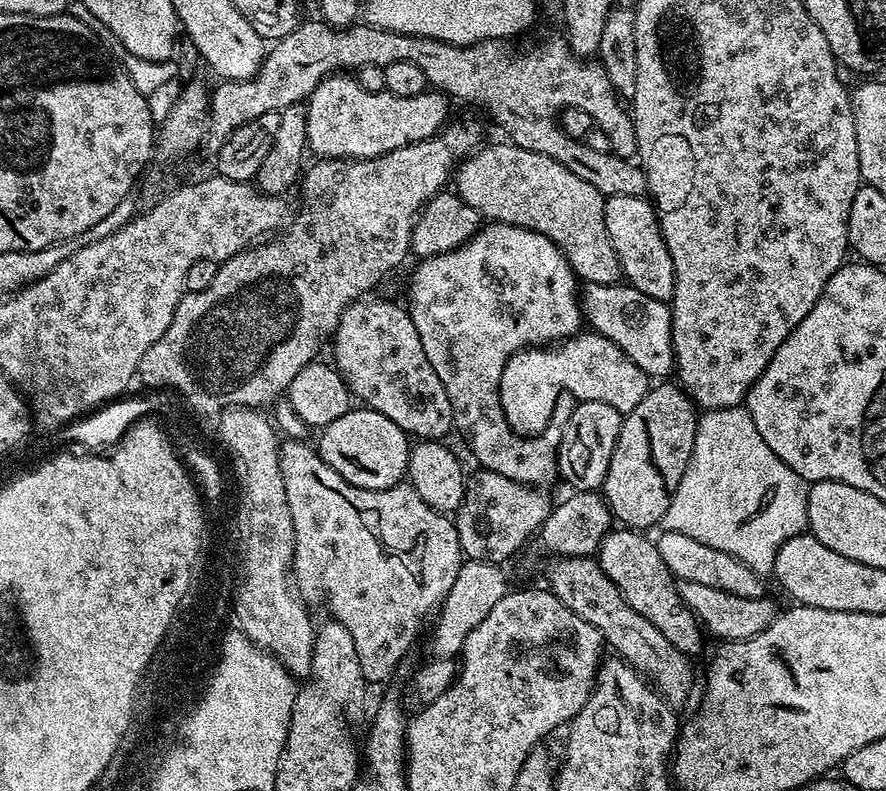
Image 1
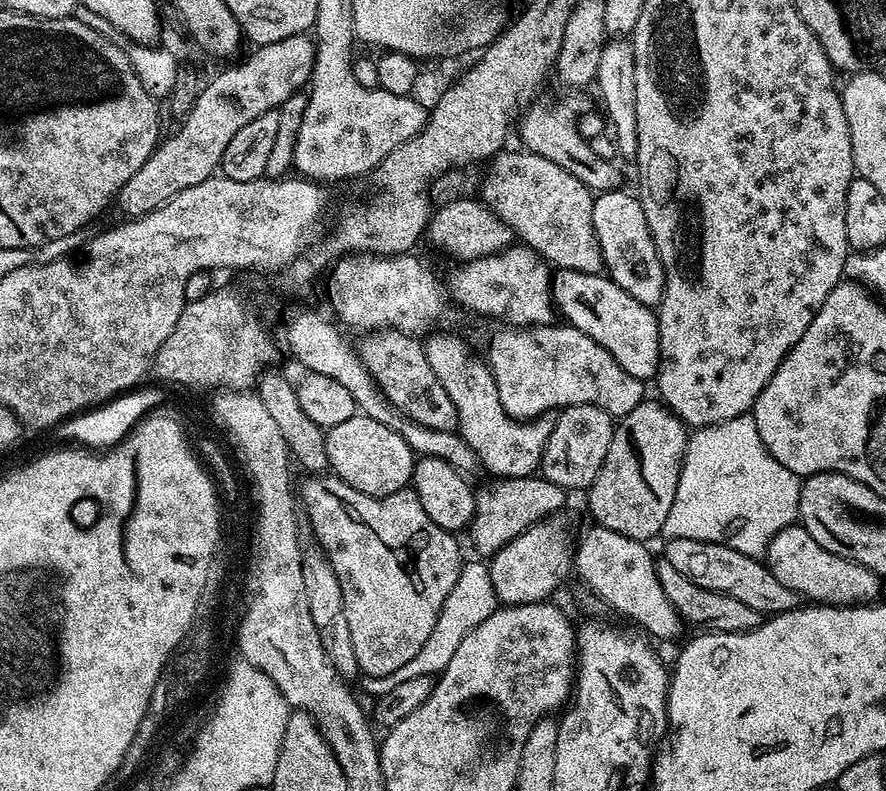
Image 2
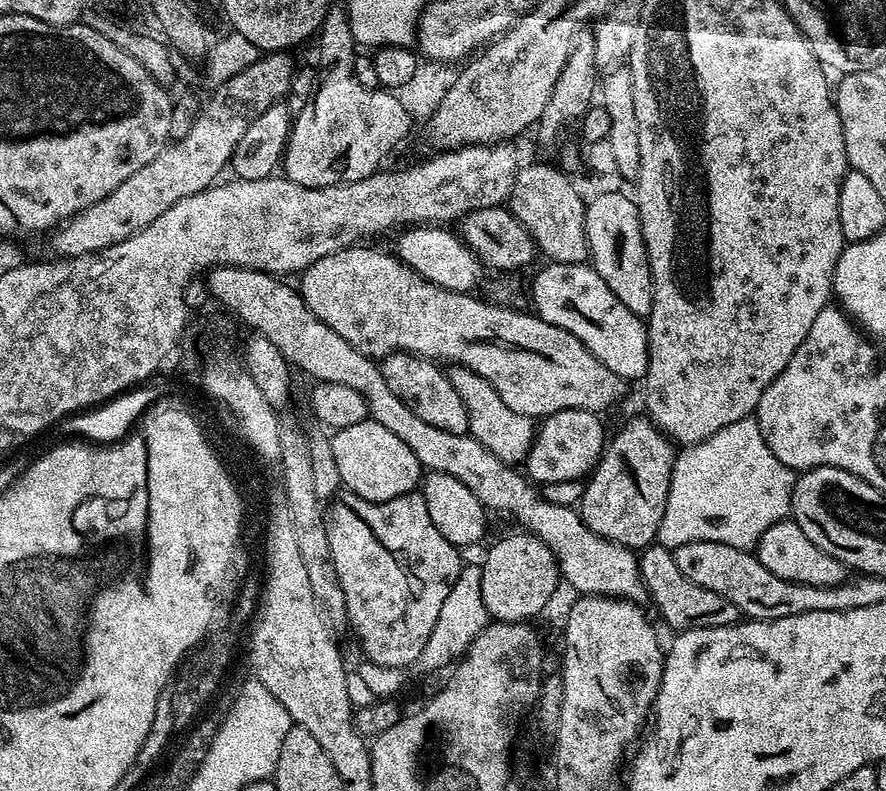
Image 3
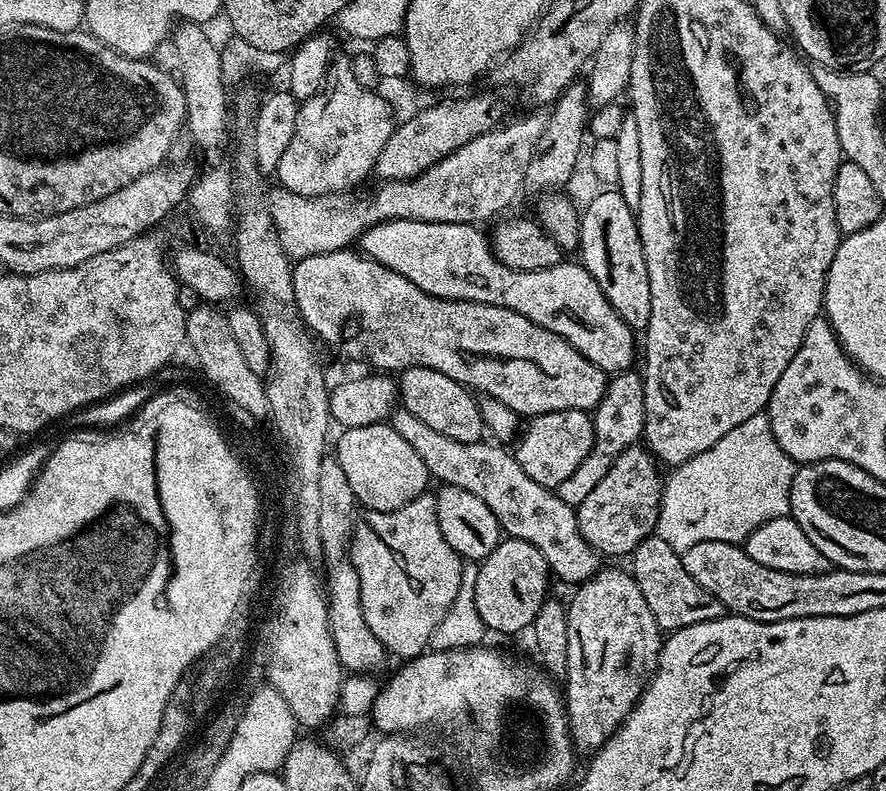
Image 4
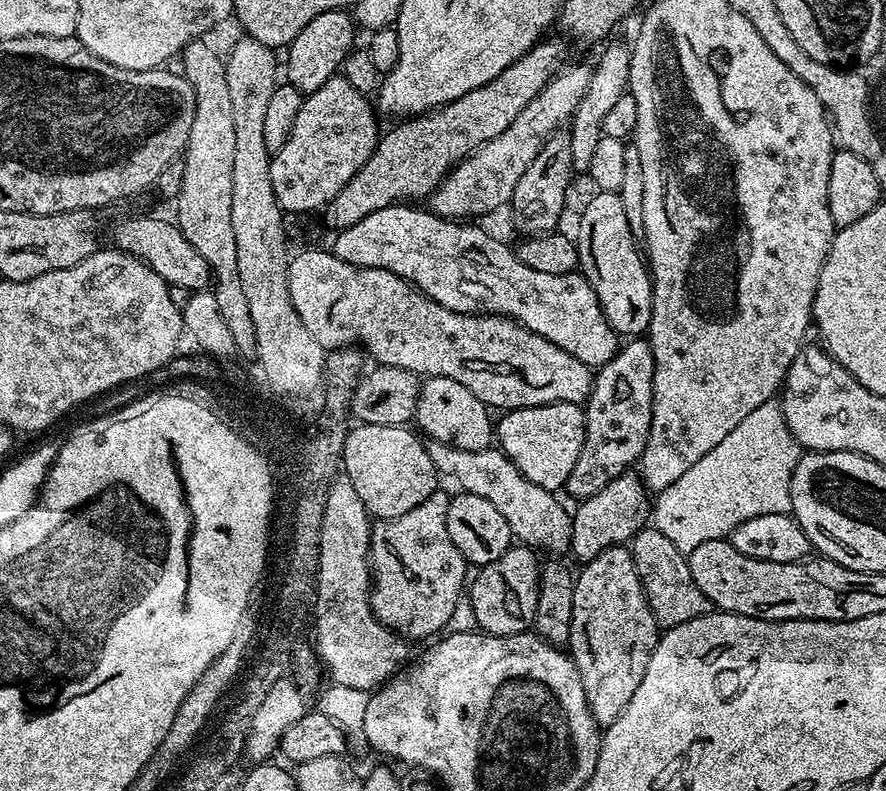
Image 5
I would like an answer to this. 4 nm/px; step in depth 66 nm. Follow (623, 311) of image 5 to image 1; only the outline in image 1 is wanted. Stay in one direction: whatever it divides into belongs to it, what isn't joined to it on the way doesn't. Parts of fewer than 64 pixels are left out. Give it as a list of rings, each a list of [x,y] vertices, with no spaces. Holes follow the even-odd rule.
[[[609,196],[605,199],[605,226],[623,272],[623,279],[650,298],[672,299],[674,266],[660,233],[651,199],[644,196]]]

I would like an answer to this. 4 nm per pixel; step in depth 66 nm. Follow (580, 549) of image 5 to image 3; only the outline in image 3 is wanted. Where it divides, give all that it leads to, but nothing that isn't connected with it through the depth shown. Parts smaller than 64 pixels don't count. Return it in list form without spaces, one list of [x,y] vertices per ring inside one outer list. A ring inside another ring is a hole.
[[[643,415],[640,416],[634,417],[633,420],[626,421],[613,438],[611,435],[611,438],[607,441],[604,453],[600,455],[600,460],[596,464],[596,467],[592,469],[590,475],[587,477],[586,483],[584,484],[584,493],[578,505],[581,520],[590,530],[594,531],[595,534],[598,534],[602,538],[608,539],[610,542],[621,544],[633,550],[643,550],[656,540],[656,531],[662,522],[662,514],[666,514],[666,498],[670,494],[672,467],[678,455],[677,449],[674,447],[672,441],[669,440],[651,420],[645,418]]]

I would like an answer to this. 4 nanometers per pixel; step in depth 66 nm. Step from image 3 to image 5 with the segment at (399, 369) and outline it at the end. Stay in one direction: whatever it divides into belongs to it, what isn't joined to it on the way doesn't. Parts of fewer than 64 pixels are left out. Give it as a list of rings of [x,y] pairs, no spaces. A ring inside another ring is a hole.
[[[430,376],[420,385],[414,424],[428,440],[446,442],[446,446],[456,446],[458,450],[486,450],[494,444],[494,420],[488,415],[488,405],[470,394],[462,382],[445,376]]]

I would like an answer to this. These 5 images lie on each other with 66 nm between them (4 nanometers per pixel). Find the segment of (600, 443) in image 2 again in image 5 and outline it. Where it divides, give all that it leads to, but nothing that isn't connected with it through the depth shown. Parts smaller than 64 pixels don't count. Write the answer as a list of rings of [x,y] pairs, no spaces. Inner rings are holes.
[[[554,402],[542,406],[526,406],[525,408],[513,408],[505,411],[501,420],[494,424],[494,440],[500,451],[522,470],[534,486],[542,486],[546,491],[556,494],[567,485],[570,474],[576,471],[578,466],[578,454],[582,454],[582,442],[584,441],[584,410],[579,404],[570,402]]]

